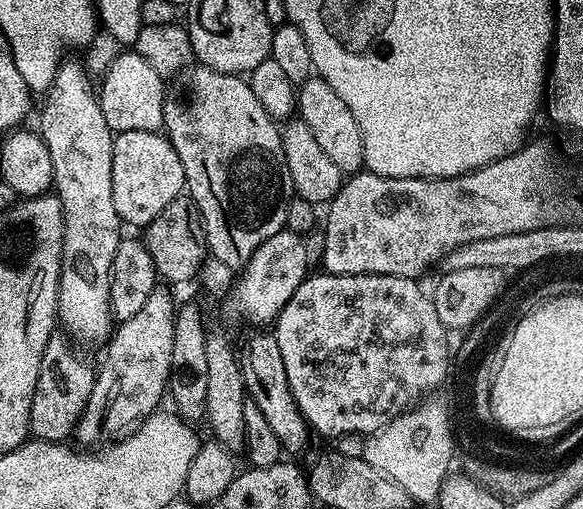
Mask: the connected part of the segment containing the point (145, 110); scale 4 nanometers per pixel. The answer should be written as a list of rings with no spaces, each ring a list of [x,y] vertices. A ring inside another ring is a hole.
[[[135,52],[116,55],[102,78],[102,87],[99,85],[96,93],[104,120],[115,135],[137,130],[156,134],[163,129],[164,78],[152,68],[152,64],[144,56]]]

